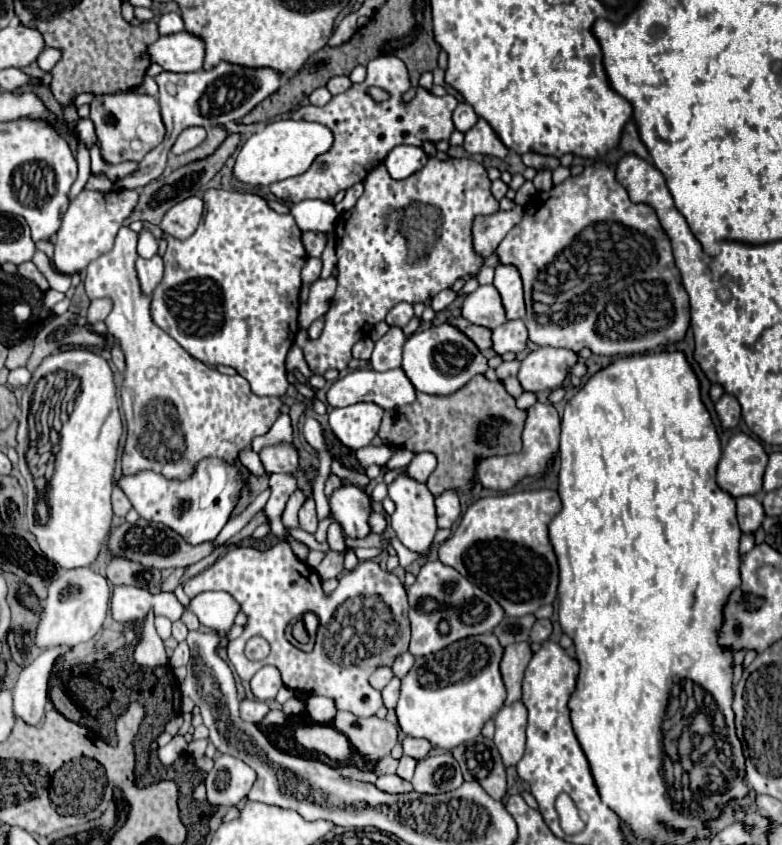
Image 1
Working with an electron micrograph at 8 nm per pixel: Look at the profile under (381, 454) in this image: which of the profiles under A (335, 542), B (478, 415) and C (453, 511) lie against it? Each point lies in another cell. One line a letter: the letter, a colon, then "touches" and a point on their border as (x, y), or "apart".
A: apart
B: touches (391, 443)
C: apart

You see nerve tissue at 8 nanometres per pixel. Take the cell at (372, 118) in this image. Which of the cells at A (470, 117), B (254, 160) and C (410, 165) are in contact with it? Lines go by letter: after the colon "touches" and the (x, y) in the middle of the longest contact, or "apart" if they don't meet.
A: touches (451, 116)
B: touches (317, 155)
C: touches (401, 144)

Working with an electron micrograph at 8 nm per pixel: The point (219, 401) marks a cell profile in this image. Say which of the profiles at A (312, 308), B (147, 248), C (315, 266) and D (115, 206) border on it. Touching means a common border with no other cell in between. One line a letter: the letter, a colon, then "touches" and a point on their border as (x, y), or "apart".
A: apart
B: touches (136, 246)
C: apart
D: touches (104, 252)

